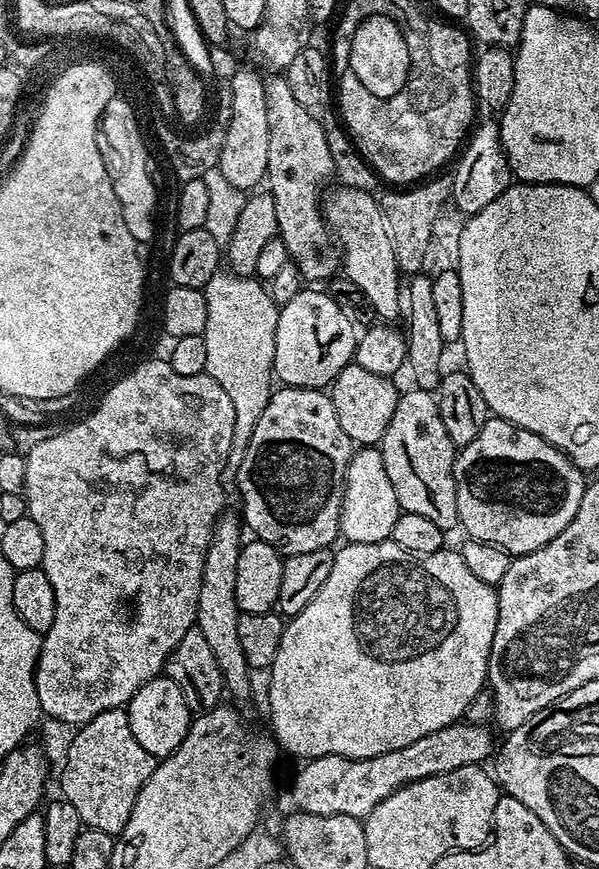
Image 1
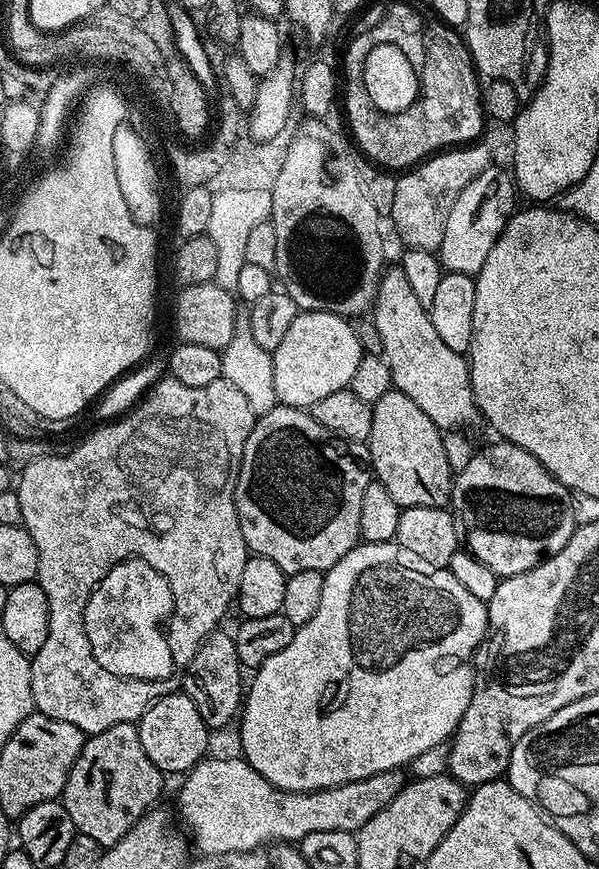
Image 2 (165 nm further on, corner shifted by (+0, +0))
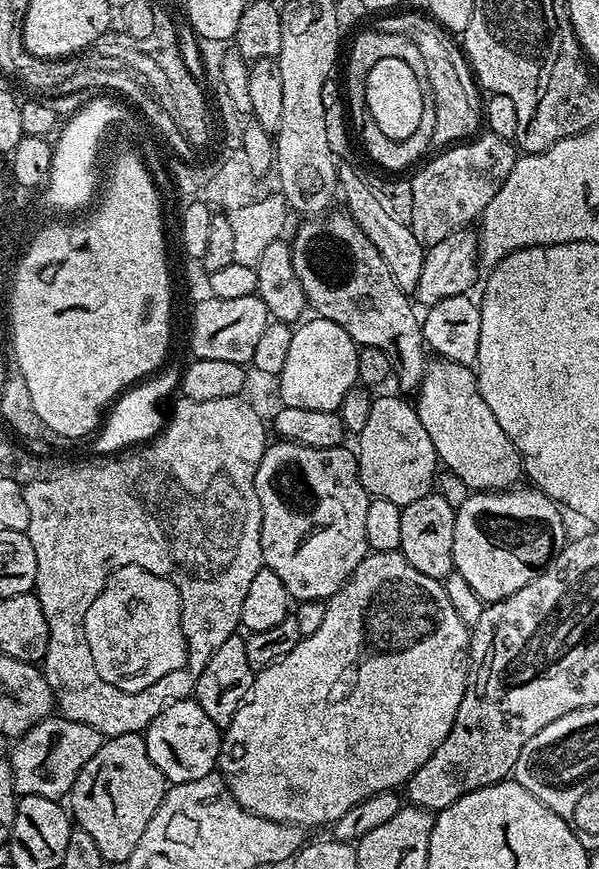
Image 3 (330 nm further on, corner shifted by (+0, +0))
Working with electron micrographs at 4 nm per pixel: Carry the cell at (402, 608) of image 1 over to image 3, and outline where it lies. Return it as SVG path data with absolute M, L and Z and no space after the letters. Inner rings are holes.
M399 550L372 552L364 557L364 561L350 574L346 583L326 602L326 618L322 621L322 626L318 626L318 634L301 638L298 646L294 646L294 650L290 650L286 658L255 673L248 697L244 699L242 706L238 706L238 714L234 714L230 726L223 729L218 761L219 775L223 776L224 784L233 798L247 812L270 818L279 824L295 824L308 830L315 824L334 825L352 806L358 806L364 799L407 785L410 777L426 762L426 758L430 758L430 754L434 754L434 750L442 746L446 734L450 734L450 726L454 726L458 706L462 706L462 698L468 685L469 647L469 625L458 618L458 612L451 605L441 581L426 574L418 574L418 570L414 570L414 566L406 562Z

